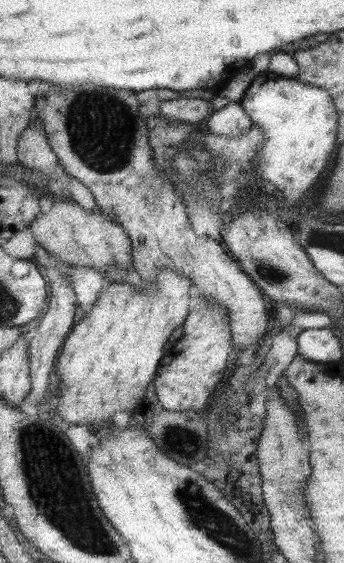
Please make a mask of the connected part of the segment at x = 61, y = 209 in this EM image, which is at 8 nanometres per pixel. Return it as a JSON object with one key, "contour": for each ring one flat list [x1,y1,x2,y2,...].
{"contour":[[54,199,41,209,27,228,48,256,53,255,62,264,92,267,100,274,104,274,108,266,118,265,124,270,132,267,132,245,126,231,110,215,88,211,72,200]]}

